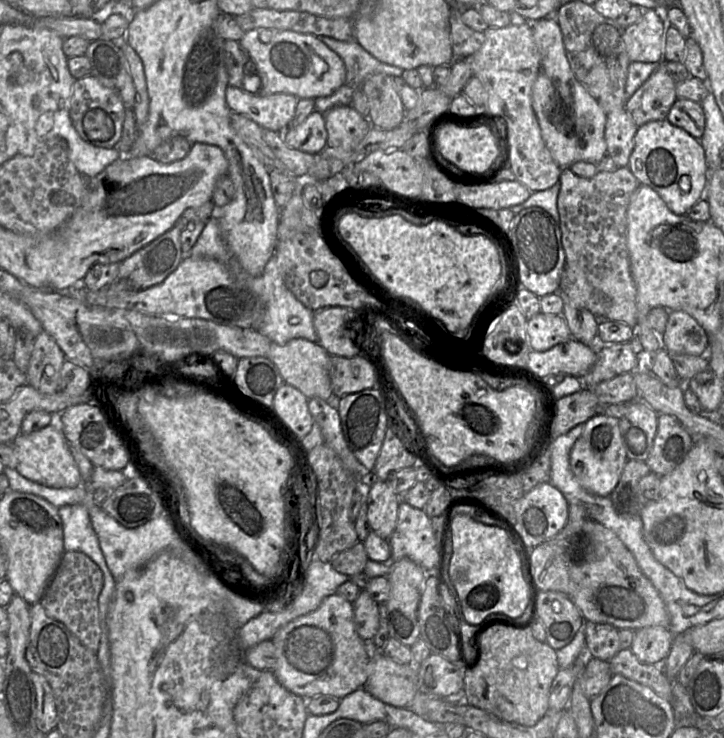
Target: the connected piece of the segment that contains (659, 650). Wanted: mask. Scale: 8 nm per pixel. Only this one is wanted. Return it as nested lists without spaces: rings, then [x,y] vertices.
[[[650,626],[634,631],[631,651],[645,664],[660,665],[666,659],[674,641],[668,627]]]

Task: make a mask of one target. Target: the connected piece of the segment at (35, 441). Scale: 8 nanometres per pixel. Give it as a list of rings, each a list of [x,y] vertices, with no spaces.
[[[54,415],[54,423],[41,430],[30,434],[20,433],[11,447],[17,458],[15,470],[26,479],[51,488],[73,488],[83,483],[69,443],[58,424],[58,416]]]

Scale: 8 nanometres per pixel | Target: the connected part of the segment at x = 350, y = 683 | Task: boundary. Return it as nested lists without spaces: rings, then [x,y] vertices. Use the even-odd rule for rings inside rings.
[[[339,594],[326,597],[320,606],[281,627],[272,637],[277,651],[277,662],[272,670],[277,680],[290,692],[304,699],[315,696],[332,696],[343,699],[365,686],[370,675],[372,660],[371,641],[364,641],[357,634],[354,623],[353,603]]]

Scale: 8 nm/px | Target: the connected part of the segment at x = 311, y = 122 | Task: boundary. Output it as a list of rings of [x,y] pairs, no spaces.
[[[313,111],[304,122],[283,132],[284,143],[293,149],[315,155],[327,146],[323,114]]]

